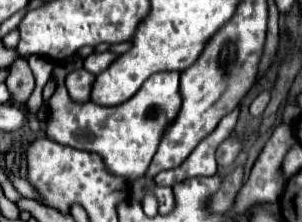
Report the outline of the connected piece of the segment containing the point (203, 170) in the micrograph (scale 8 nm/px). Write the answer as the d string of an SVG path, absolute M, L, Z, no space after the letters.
M239 108L233 114L227 114L219 126L215 128L213 134L209 134L191 154L189 158L171 170L163 170L155 176L157 186L175 186L177 182L195 178L195 176L213 176L217 172L217 160L215 160L215 150L217 146L231 136L235 130L235 122L239 116Z

